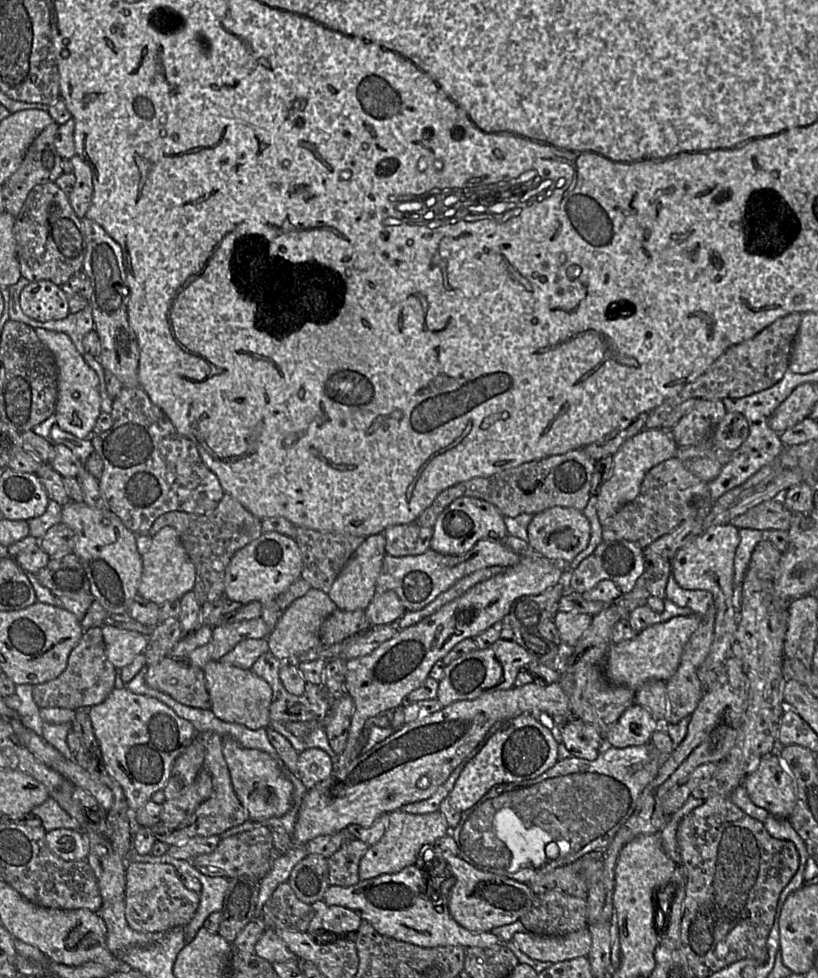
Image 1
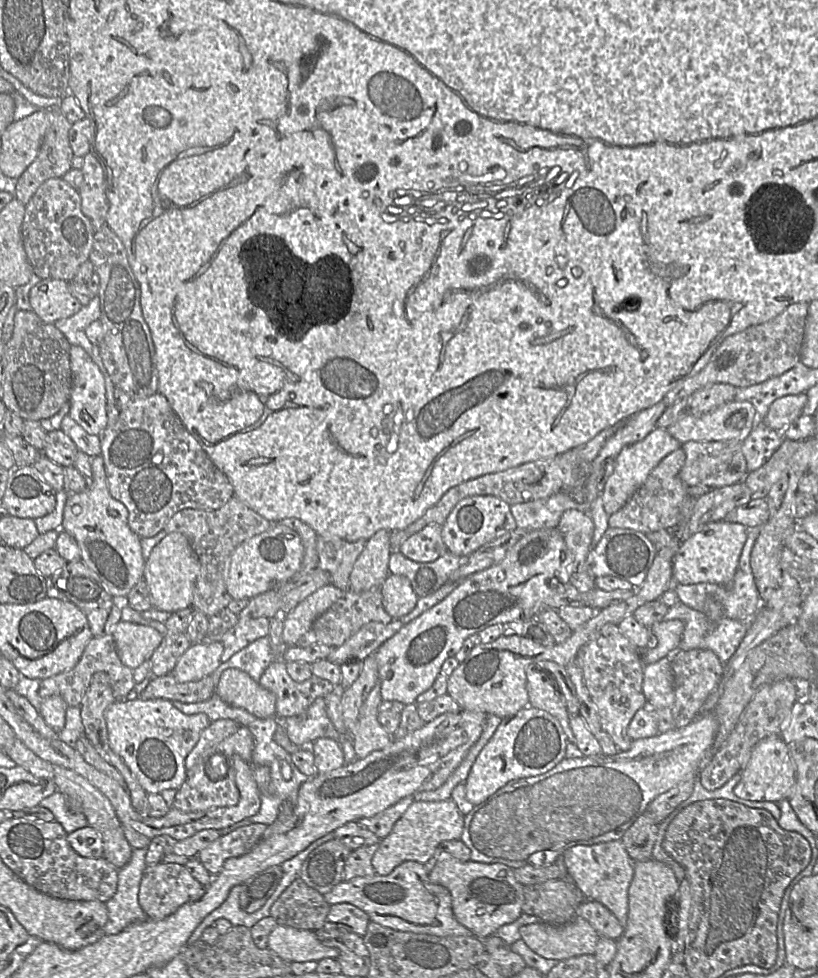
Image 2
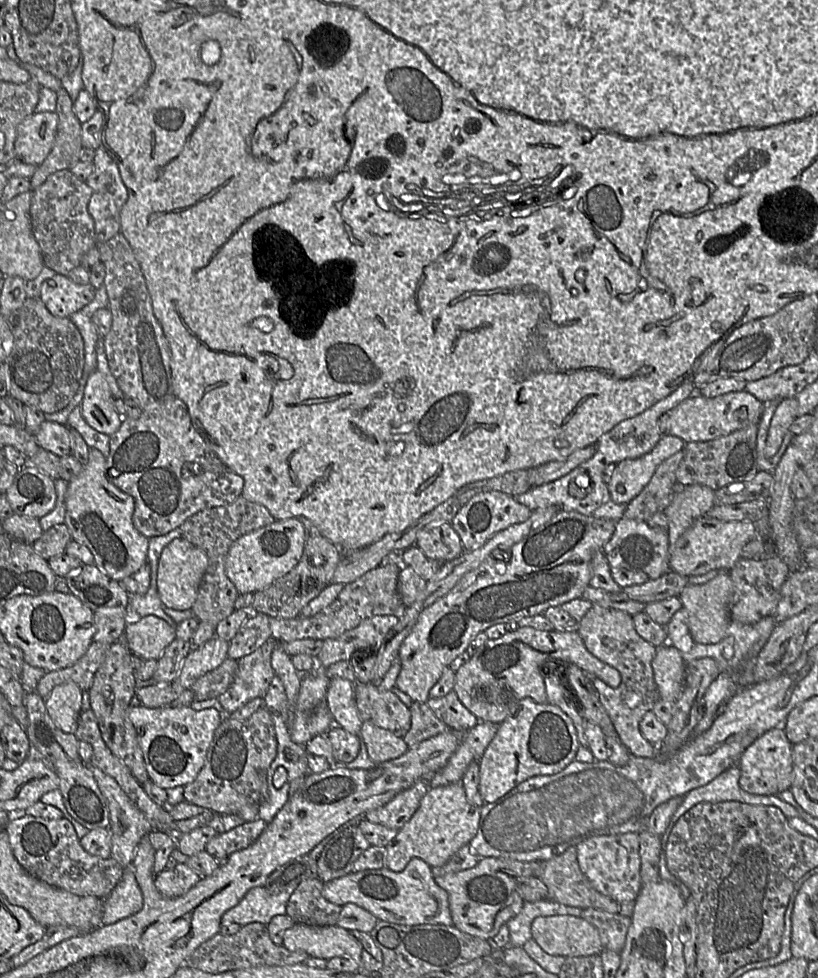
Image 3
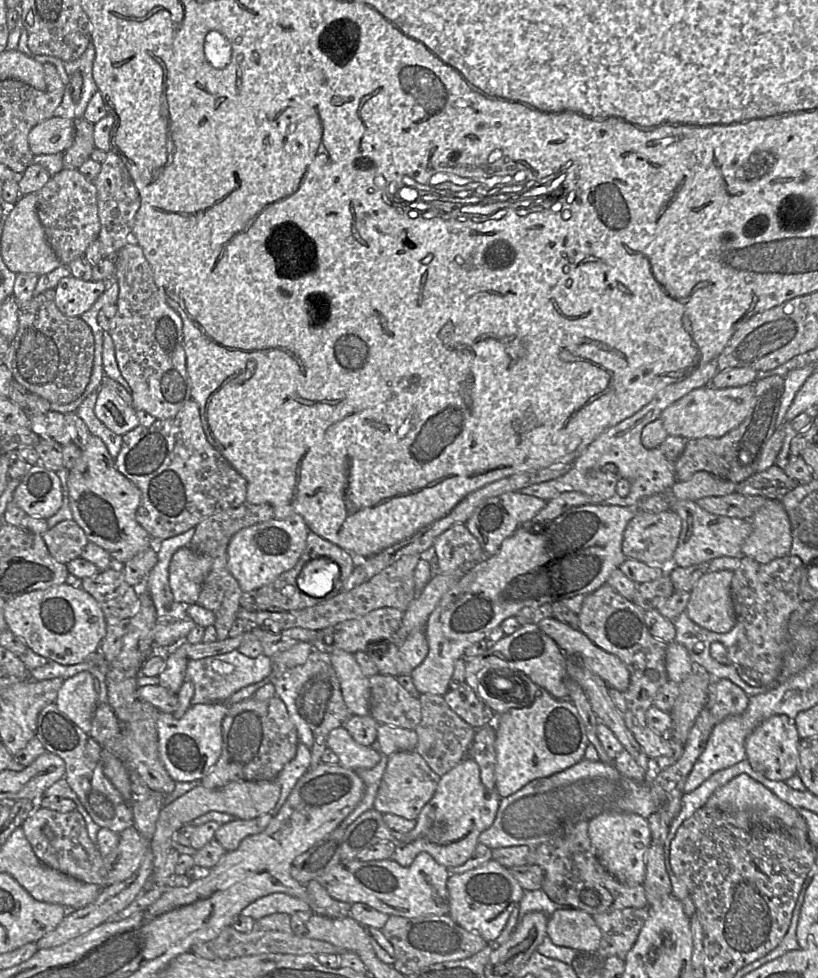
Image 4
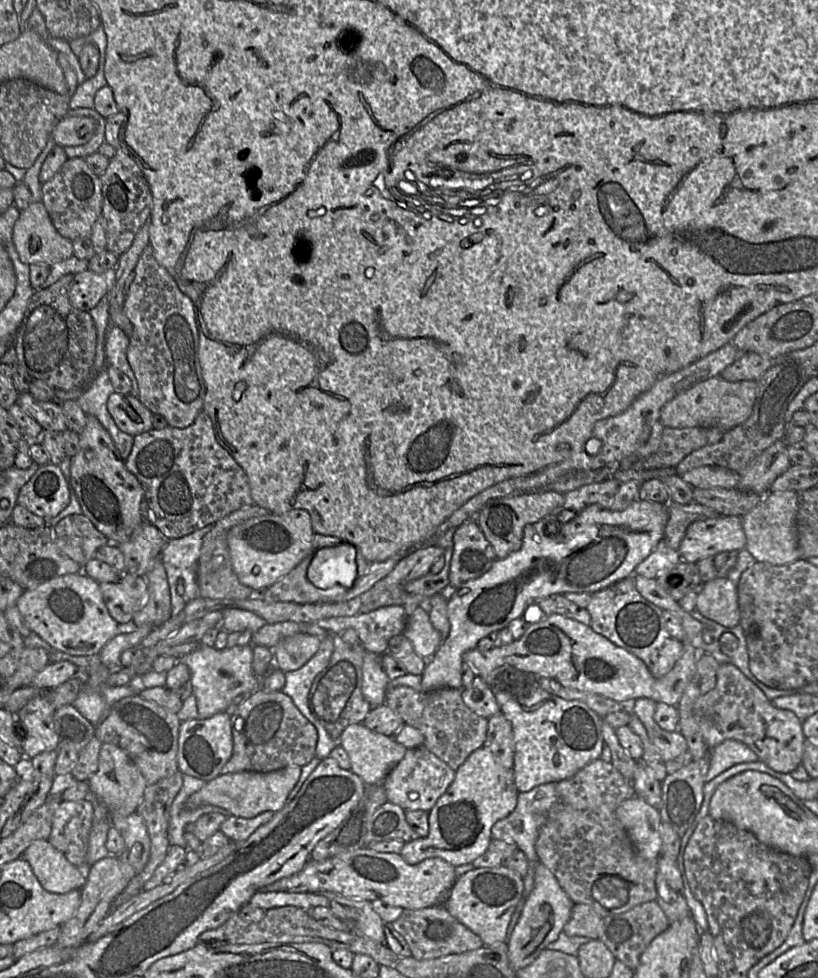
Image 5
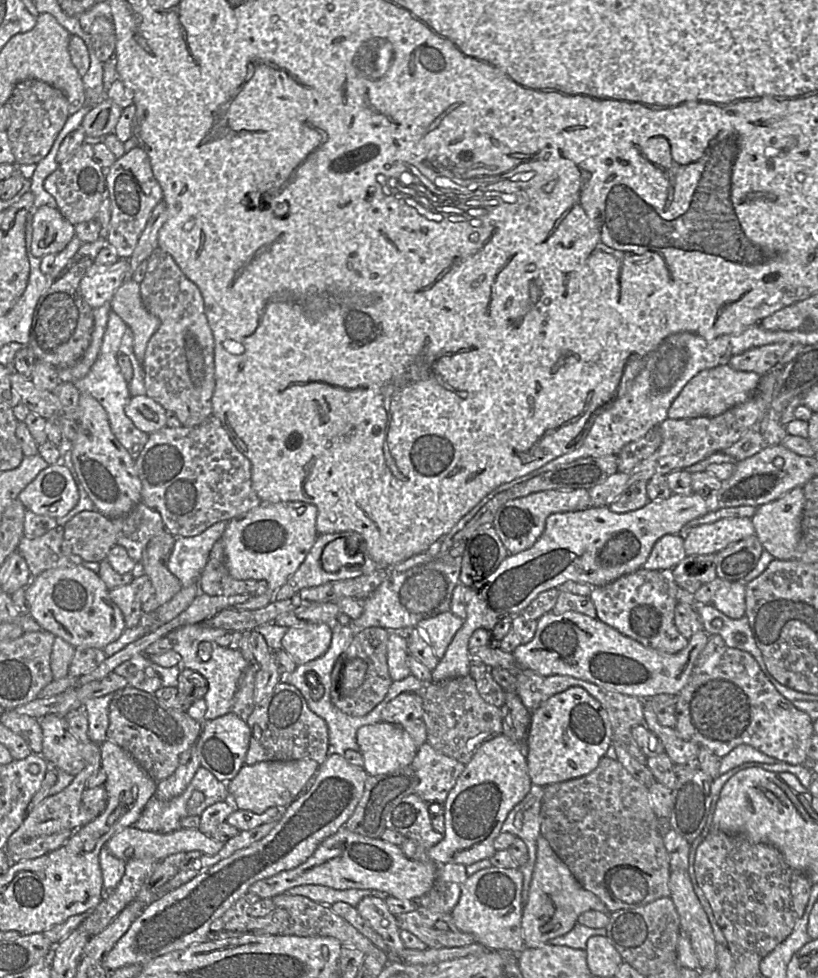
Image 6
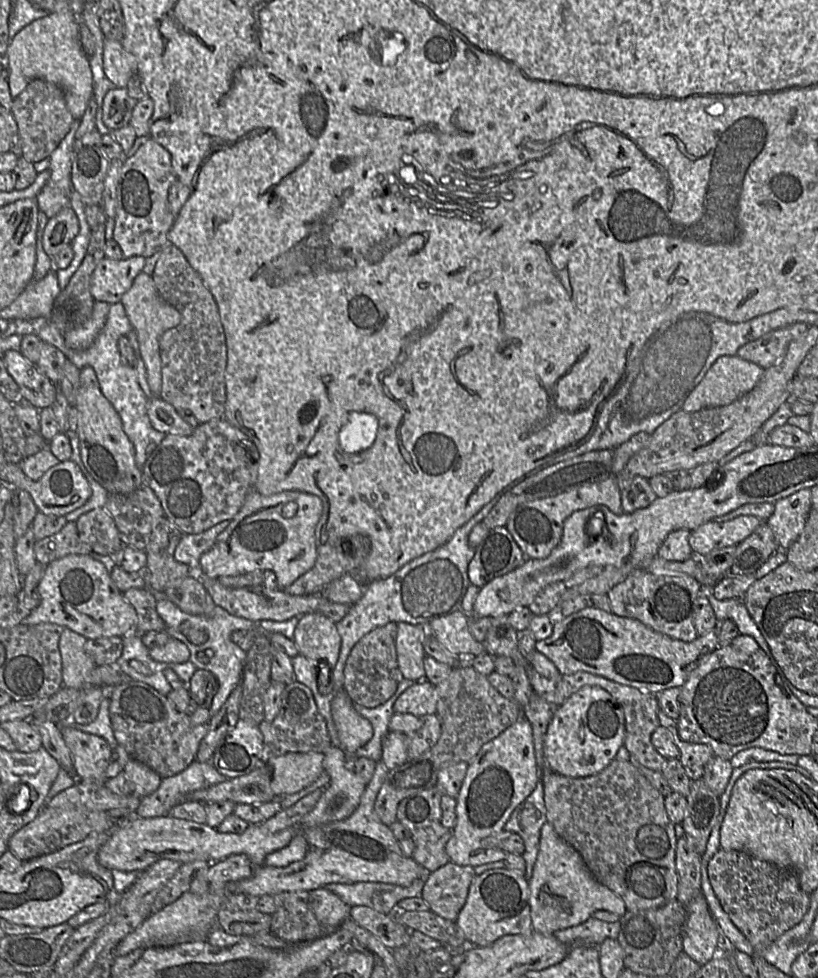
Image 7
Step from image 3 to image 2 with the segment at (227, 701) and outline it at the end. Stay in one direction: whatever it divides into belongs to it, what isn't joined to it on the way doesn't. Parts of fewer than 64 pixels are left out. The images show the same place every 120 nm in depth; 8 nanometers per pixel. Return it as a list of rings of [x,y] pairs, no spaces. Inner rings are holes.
[[[264,636],[256,639],[248,646],[235,653],[229,660],[222,662],[219,665],[219,667],[211,674],[214,682],[214,692],[215,692],[215,686],[218,683],[220,675],[225,669],[228,668],[240,669],[246,672],[247,674],[249,674],[255,681],[259,682],[264,671],[271,664],[273,660],[274,660],[274,655],[271,648],[270,638],[268,636]]]

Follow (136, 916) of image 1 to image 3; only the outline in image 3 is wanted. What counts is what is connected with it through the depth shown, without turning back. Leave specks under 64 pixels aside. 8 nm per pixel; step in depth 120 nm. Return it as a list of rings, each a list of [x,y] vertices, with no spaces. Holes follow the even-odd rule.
[[[178,863],[173,869],[164,869],[156,874],[154,884],[161,895],[175,898],[188,892],[201,878],[186,863]]]

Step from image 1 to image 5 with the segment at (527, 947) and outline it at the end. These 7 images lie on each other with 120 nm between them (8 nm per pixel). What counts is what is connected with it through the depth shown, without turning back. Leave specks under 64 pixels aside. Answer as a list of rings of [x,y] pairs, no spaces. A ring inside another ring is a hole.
[[[575,904],[562,933],[569,937],[582,936],[595,940],[599,937],[602,921],[603,918],[592,907],[585,904]]]

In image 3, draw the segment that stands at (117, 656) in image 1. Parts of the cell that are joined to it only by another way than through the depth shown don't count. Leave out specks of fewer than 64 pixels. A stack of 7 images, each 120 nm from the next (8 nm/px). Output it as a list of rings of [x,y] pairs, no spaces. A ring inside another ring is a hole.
[[[154,615],[126,624],[123,634],[131,653],[142,660],[157,660],[176,638],[176,628]]]

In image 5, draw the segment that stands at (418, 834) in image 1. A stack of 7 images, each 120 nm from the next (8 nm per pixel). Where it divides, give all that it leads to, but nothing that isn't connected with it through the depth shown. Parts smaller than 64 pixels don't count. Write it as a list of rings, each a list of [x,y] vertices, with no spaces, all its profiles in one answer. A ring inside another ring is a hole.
[[[486,747],[473,751],[455,772],[452,783],[429,810],[428,835],[406,842],[401,849],[408,864],[427,858],[441,858],[453,867],[472,863],[489,848],[492,826],[516,807],[519,791],[513,770],[500,765]]]

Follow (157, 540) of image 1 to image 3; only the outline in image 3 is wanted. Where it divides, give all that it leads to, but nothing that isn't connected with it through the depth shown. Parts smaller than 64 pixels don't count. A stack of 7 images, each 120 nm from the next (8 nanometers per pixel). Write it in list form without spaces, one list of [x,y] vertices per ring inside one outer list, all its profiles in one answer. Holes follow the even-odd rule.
[[[184,537],[167,544],[161,552],[157,567],[157,591],[163,605],[176,610],[191,609],[207,566],[206,553]]]

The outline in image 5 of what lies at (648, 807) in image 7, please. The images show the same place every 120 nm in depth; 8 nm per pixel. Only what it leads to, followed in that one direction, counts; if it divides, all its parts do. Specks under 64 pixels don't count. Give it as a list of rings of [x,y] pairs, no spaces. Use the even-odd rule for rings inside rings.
[[[598,758],[589,762],[572,777],[556,782],[556,791],[558,799],[538,830],[535,851],[539,862],[552,872],[573,903],[592,907],[604,919],[656,900],[657,858],[646,859],[636,853],[627,832],[616,816],[618,806],[623,801],[635,797],[632,781],[624,777],[610,761]]]

